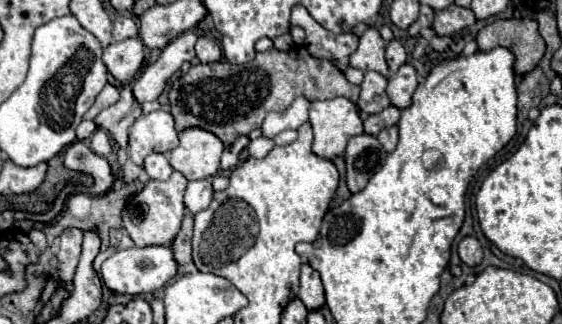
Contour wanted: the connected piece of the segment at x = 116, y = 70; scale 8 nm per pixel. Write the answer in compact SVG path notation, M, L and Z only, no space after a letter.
M131 37L119 43L111 43L103 51L103 63L109 69L109 73L121 81L127 83L135 77L139 67L145 59L145 45L139 37Z

